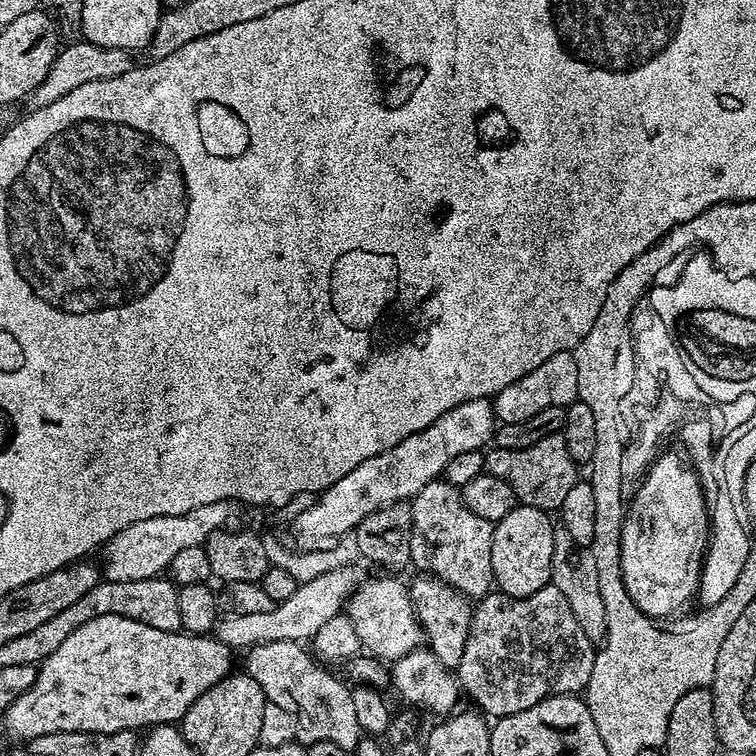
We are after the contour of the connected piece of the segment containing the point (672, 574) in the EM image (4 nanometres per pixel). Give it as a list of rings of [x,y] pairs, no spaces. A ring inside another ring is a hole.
[[[664,453],[648,469],[647,477],[632,499],[623,524],[620,569],[631,600],[650,617],[661,618],[680,609],[690,598],[693,599],[697,591],[711,521],[707,495],[702,487],[695,469],[679,453]]]

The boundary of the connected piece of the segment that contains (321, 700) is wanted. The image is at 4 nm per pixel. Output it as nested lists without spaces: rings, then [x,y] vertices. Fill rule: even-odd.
[[[287,640],[256,644],[247,649],[245,656],[248,656],[244,660],[248,667],[245,668],[246,675],[262,686],[265,701],[282,706],[282,710],[294,714],[295,743],[307,746],[318,742],[334,742],[334,746],[342,746],[342,750],[355,753],[362,733],[358,726],[358,714],[354,710],[352,688],[343,679],[340,681],[326,669],[319,668],[324,666],[317,663],[313,653],[303,643]]]

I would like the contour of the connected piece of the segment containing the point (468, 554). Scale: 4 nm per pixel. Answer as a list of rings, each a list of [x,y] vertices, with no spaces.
[[[444,479],[431,480],[413,496],[411,567],[417,573],[433,576],[469,598],[487,596],[494,588],[494,562],[490,562],[492,529],[486,518],[478,518],[460,497],[460,489]]]

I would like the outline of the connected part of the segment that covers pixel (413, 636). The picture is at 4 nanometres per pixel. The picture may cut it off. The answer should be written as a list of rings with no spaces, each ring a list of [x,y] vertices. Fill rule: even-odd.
[[[384,574],[381,580],[368,580],[359,585],[346,605],[354,634],[360,639],[360,648],[381,662],[391,662],[421,647],[424,632],[420,629],[414,606],[408,597],[408,584],[395,575]]]

